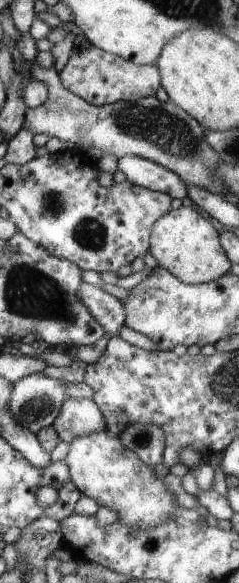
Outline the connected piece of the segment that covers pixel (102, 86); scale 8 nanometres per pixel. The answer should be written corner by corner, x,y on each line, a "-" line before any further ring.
96,46
74,50
69,64
61,72
63,84
74,95
81,96
93,106
103,106
116,102
144,100
154,97
162,87
160,69
156,65
138,65
127,59
106,53

